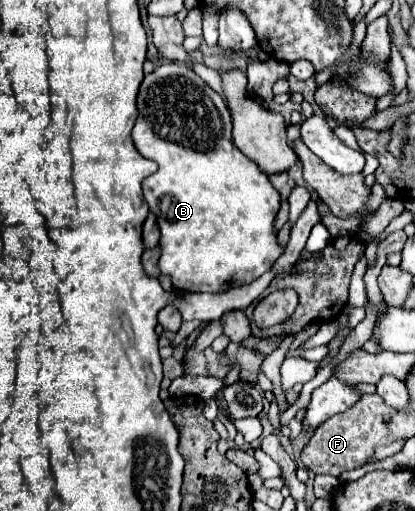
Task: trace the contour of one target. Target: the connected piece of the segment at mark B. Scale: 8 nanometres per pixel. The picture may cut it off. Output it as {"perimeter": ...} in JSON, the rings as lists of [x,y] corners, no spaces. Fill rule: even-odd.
{"perimeter":[[[169,62],[169,64],[163,64],[155,72],[145,76],[145,80],[141,82],[141,88],[139,88],[137,108],[139,108],[139,118],[137,118],[135,128],[133,128],[135,148],[145,158],[155,160],[159,164],[159,170],[153,176],[143,180],[143,194],[145,194],[145,200],[147,200],[151,212],[157,216],[157,224],[161,228],[161,248],[163,248],[161,258],[159,258],[161,274],[167,274],[171,278],[175,290],[185,290],[185,292],[225,292],[231,286],[251,284],[263,272],[271,270],[275,260],[285,252],[283,246],[277,242],[277,232],[275,232],[275,216],[279,212],[281,198],[279,198],[279,192],[273,188],[273,184],[269,182],[269,176],[263,170],[259,170],[259,166],[253,160],[249,160],[233,144],[233,138],[231,138],[231,114],[229,114],[229,108],[225,106],[223,98],[217,92],[213,92],[213,88],[209,88],[189,66]]]}

